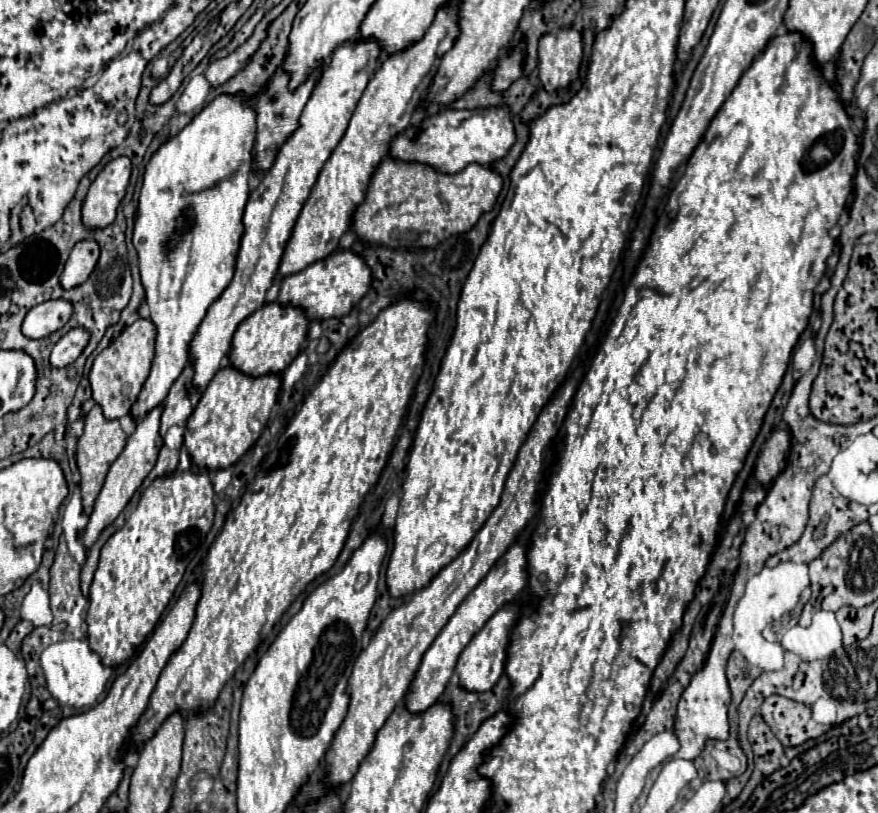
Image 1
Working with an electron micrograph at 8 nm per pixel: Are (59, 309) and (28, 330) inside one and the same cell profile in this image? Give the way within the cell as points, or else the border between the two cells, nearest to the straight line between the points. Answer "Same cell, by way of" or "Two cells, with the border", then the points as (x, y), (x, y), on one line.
Same cell, by way of (45, 321)

